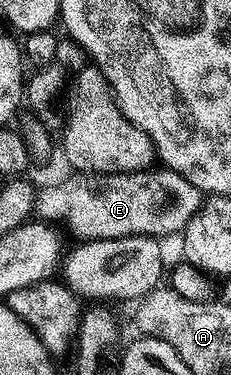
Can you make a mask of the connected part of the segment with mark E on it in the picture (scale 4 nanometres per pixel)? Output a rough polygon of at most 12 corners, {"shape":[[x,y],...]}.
{"shape":[[165,167],[39,188],[79,242],[181,234],[204,200]]}

